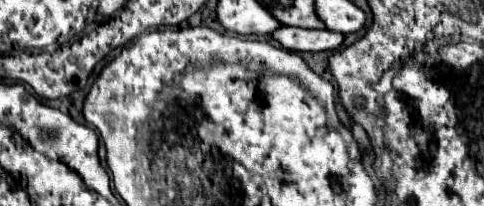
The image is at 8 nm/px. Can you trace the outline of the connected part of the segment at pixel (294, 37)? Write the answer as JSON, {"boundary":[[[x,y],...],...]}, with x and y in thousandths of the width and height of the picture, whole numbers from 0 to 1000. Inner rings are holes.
{"boundary":[[[581,131],[564,180],[601,248],[688,248],[696,238],[713,170],[680,141],[622,141],[622,131]]]}

